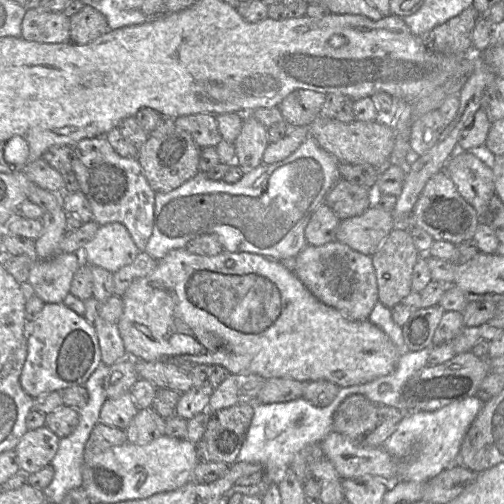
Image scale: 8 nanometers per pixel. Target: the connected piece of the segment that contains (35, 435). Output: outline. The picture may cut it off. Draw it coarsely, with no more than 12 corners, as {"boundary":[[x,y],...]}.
{"boundary":[[46,426],[27,430],[14,449],[20,472],[50,465],[59,439]]}

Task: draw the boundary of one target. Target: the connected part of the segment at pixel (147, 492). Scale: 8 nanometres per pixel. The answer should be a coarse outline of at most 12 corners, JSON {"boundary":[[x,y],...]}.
{"boundary":[[164,434],[83,463],[90,501],[145,499],[185,485],[196,444]]}

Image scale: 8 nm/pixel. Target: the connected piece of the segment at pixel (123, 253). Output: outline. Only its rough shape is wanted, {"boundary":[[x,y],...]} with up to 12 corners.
{"boundary":[[120,223],[99,227],[81,255],[116,273],[139,253]]}

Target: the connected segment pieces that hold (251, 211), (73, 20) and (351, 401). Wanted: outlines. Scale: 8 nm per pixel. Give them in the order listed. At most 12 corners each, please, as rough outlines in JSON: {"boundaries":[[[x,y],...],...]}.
{"boundaries":[[[308,137],[234,184],[155,192],[143,252],[296,257],[339,163]],[[85,5],[70,17],[69,42],[85,45],[109,31]],[[345,398],[333,431],[379,447],[403,418],[398,408]]]}

